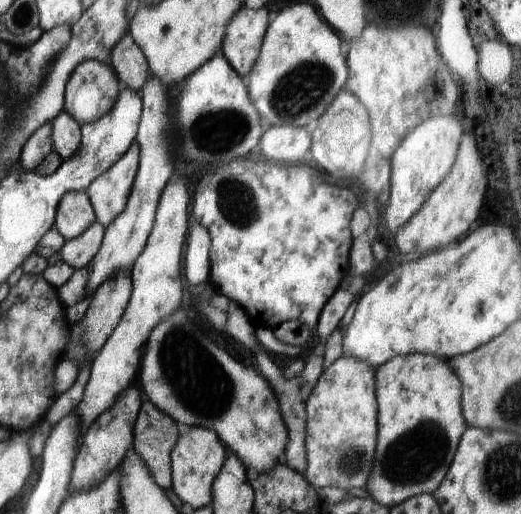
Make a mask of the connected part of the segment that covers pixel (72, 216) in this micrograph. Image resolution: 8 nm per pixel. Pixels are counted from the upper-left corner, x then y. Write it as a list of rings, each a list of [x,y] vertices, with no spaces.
[[[70,192],[62,199],[56,217],[56,229],[66,240],[78,237],[96,221],[93,205],[87,193]]]

